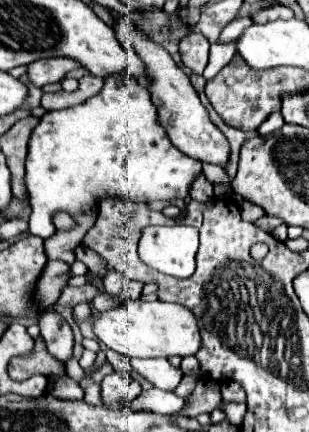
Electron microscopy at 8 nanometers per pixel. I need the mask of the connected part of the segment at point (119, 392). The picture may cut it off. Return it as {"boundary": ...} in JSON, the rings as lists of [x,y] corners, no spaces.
{"boundary":[[[112,371],[102,381],[102,401],[108,407],[116,407],[122,401],[134,401],[142,393],[142,385],[134,381],[130,375],[120,371]]]}

